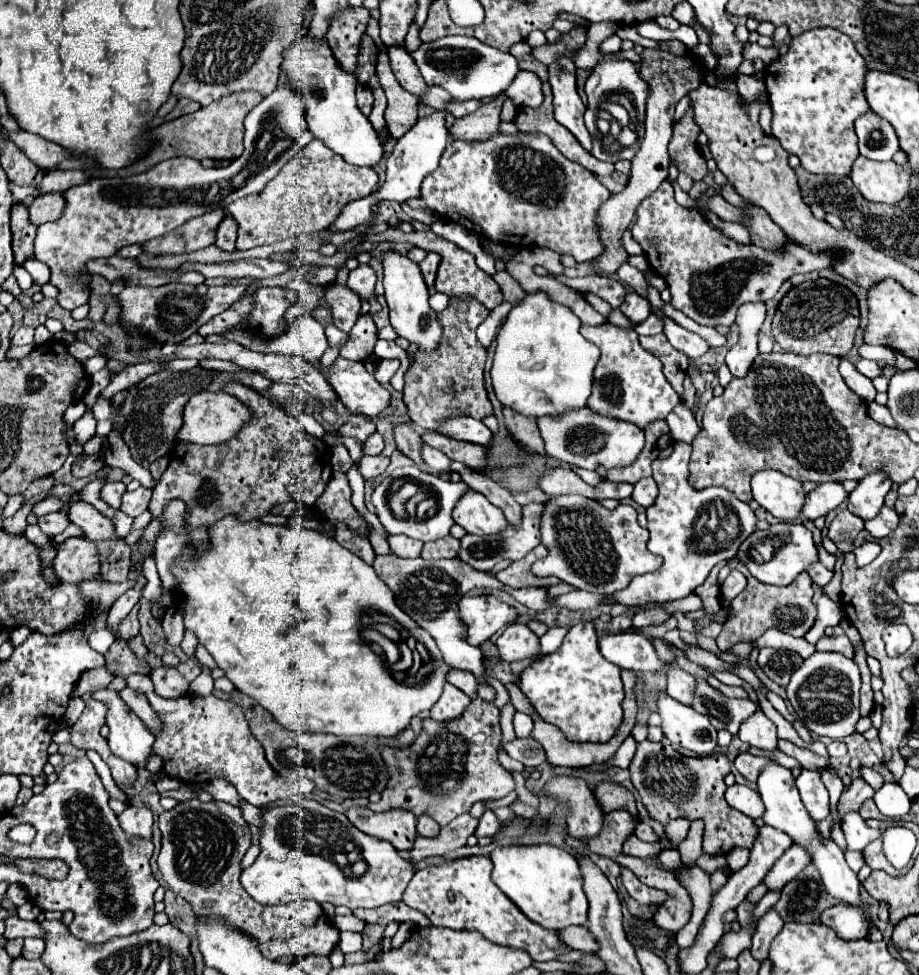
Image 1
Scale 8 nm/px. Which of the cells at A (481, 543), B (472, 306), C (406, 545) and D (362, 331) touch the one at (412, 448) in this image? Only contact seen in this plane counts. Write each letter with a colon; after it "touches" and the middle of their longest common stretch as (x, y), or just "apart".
A: apart
B: touches (413, 427)
C: apart
D: apart

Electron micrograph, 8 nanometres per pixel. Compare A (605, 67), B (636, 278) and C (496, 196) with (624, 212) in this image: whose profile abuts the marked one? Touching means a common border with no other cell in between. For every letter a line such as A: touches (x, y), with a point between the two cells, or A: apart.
A: touches (644, 110)
B: touches (619, 267)
C: touches (598, 227)

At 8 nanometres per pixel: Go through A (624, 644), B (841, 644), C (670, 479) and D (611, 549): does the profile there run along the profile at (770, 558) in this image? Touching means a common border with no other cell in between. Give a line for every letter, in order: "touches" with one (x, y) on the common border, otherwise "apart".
A: apart
B: apart
C: touches (743, 541)
D: apart

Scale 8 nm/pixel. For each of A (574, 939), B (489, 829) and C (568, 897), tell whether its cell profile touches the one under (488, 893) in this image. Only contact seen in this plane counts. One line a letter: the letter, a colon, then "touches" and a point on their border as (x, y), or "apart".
A: touches (563, 940)
B: apart
C: touches (513, 902)

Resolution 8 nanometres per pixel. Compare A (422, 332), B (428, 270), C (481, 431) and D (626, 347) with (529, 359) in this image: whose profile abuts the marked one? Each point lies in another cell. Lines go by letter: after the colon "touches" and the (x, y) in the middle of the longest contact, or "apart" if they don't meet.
A: apart
B: apart
C: apart
D: touches (595, 365)

